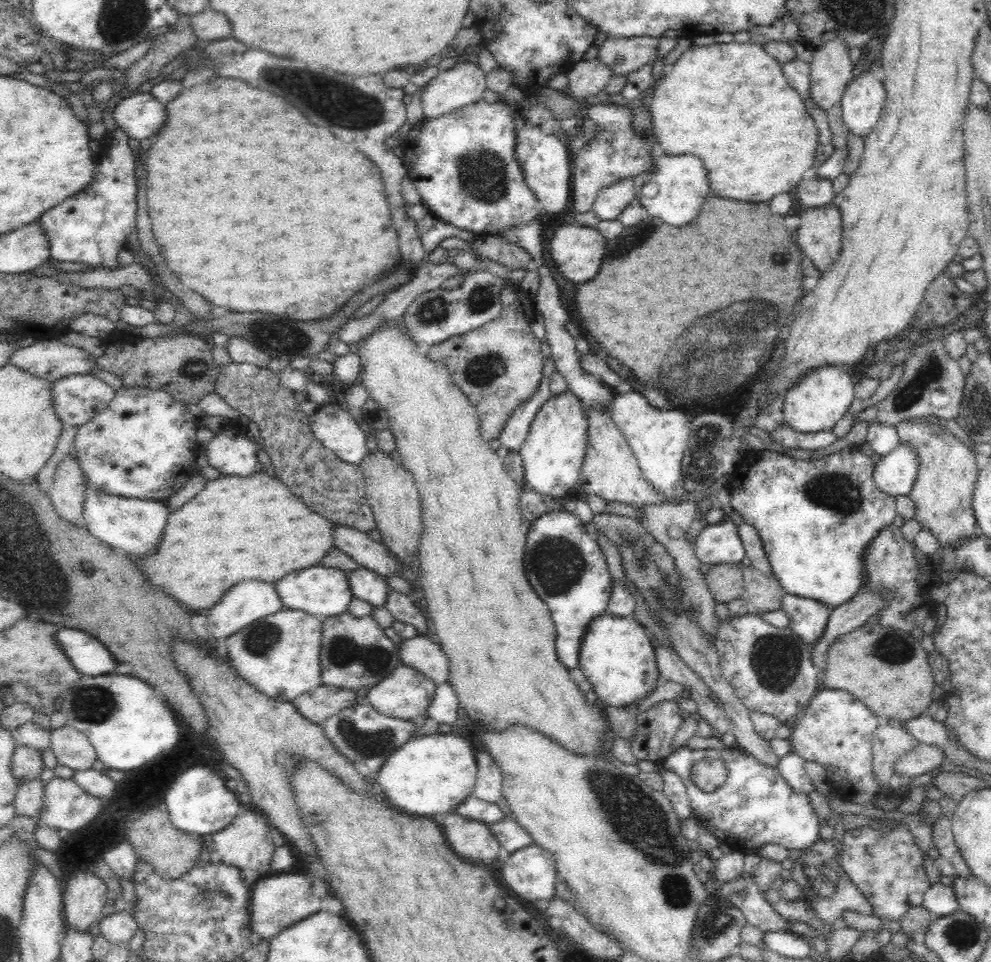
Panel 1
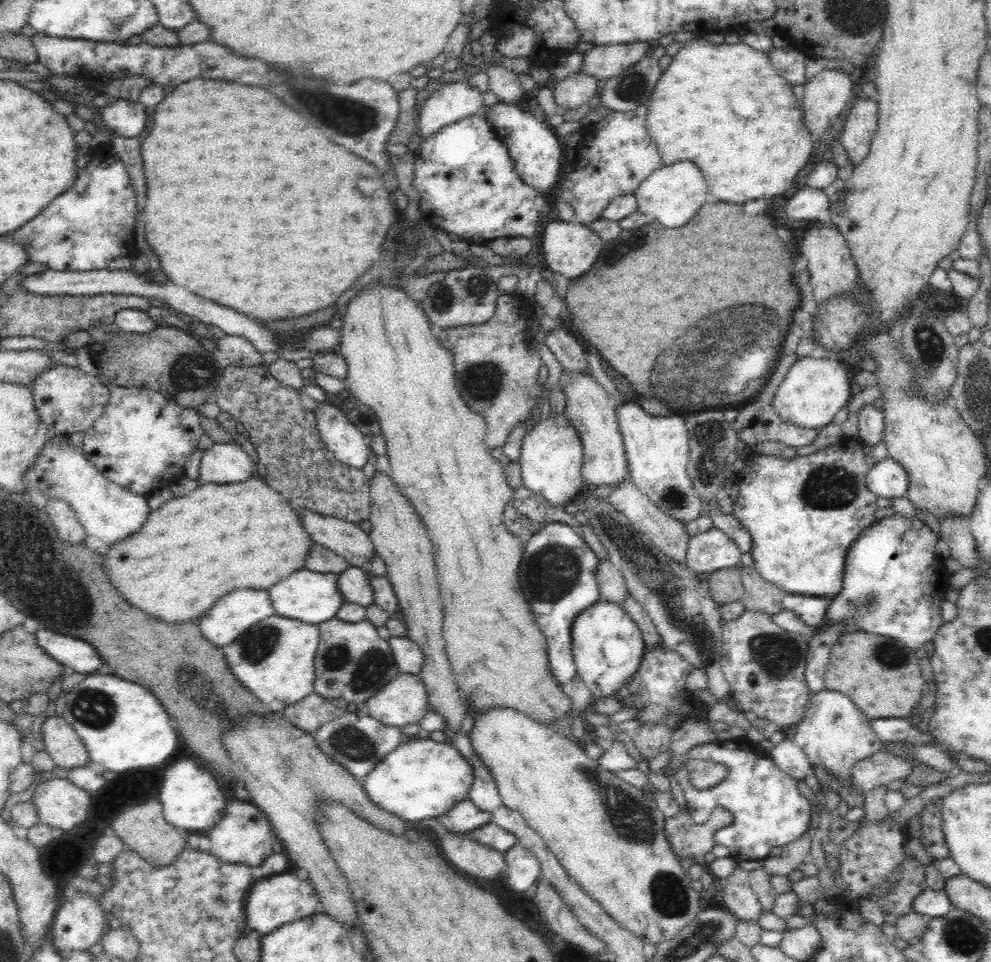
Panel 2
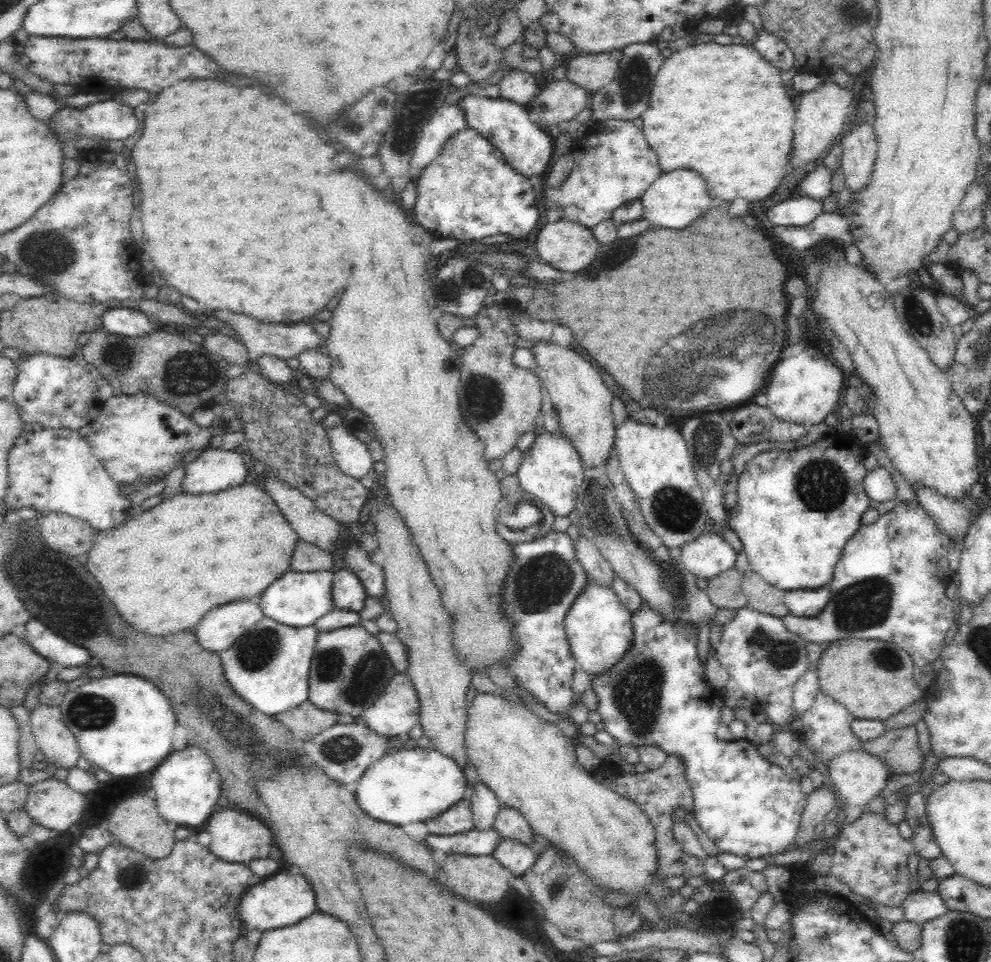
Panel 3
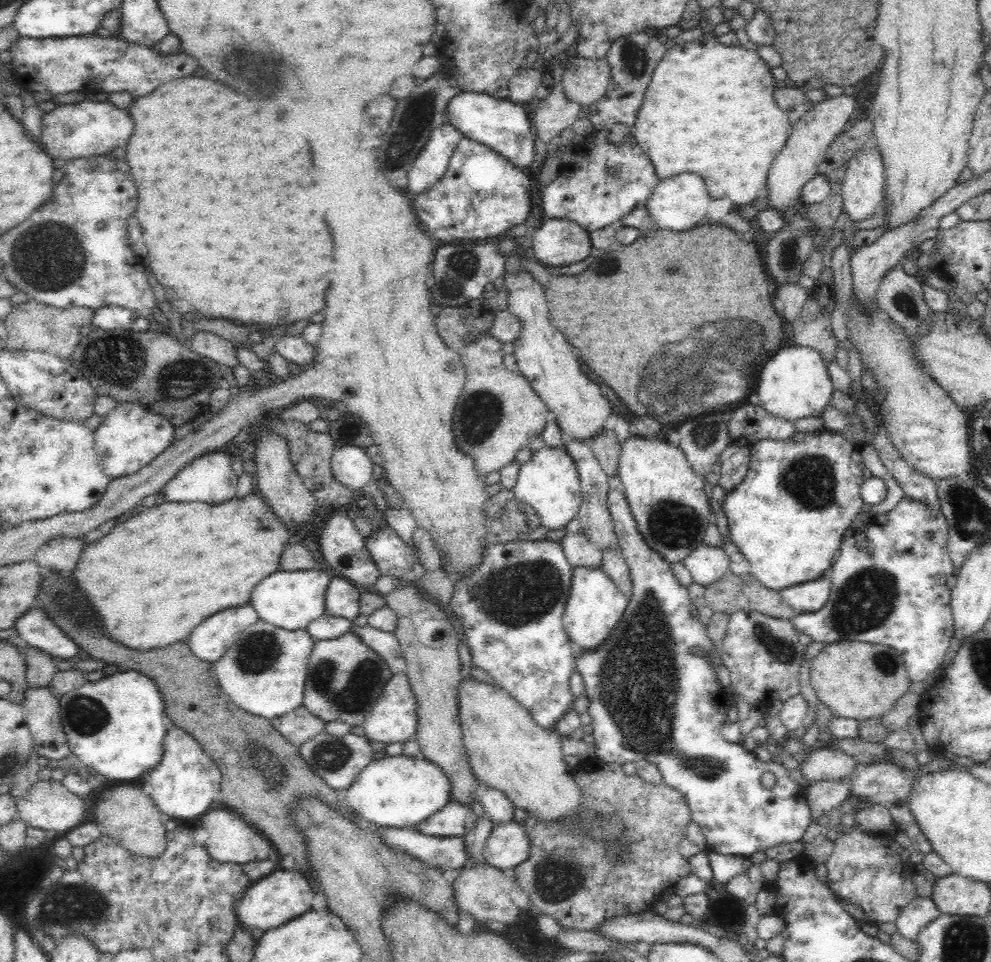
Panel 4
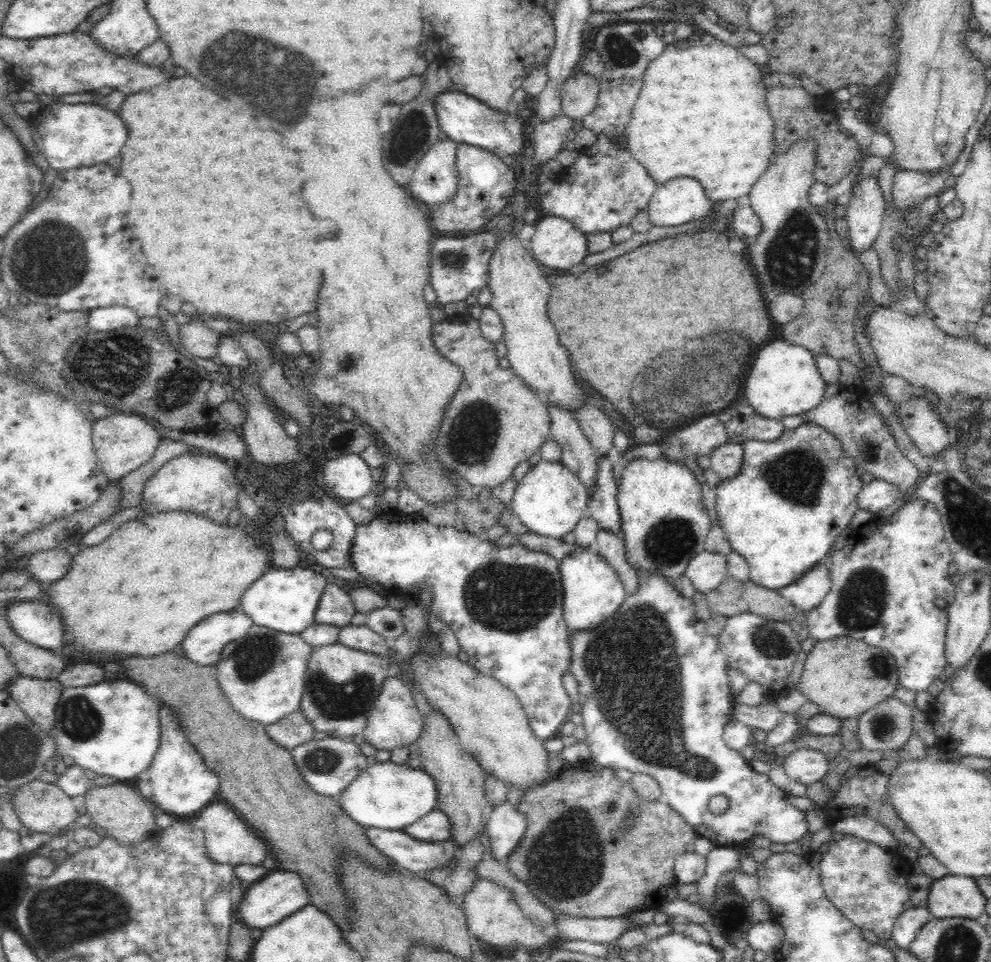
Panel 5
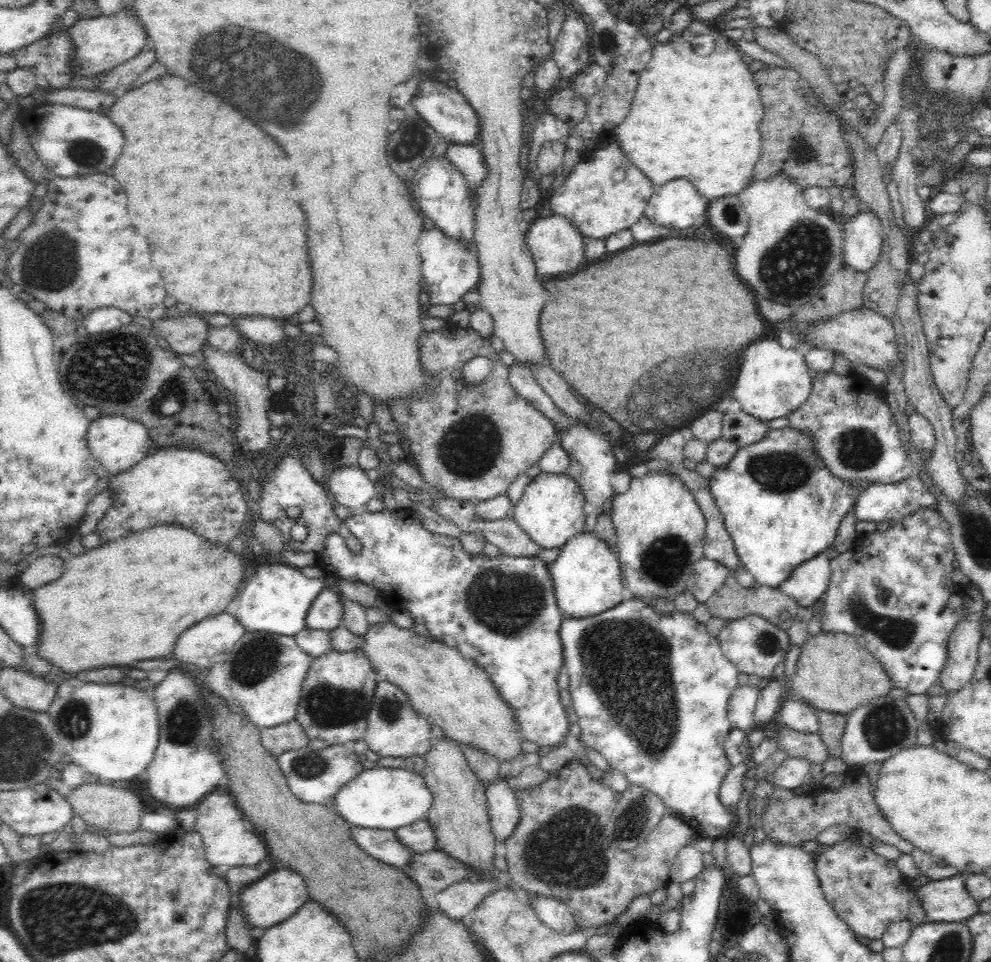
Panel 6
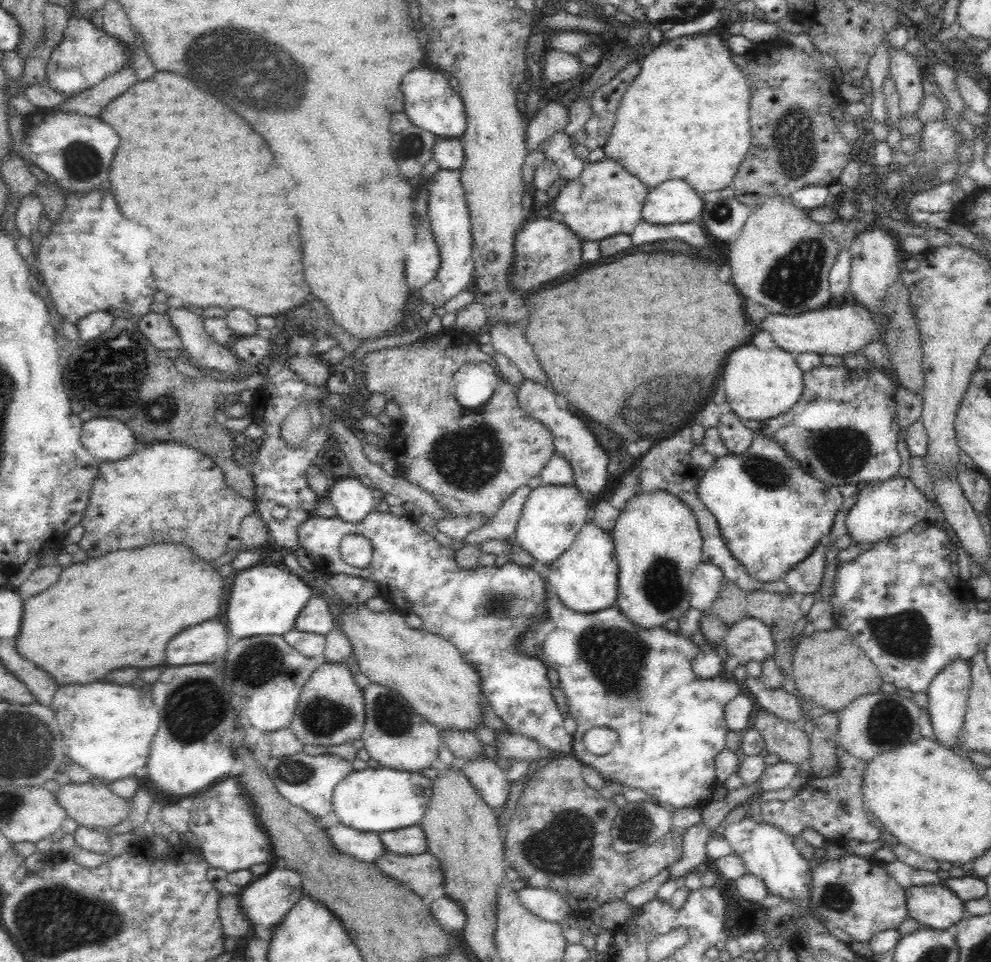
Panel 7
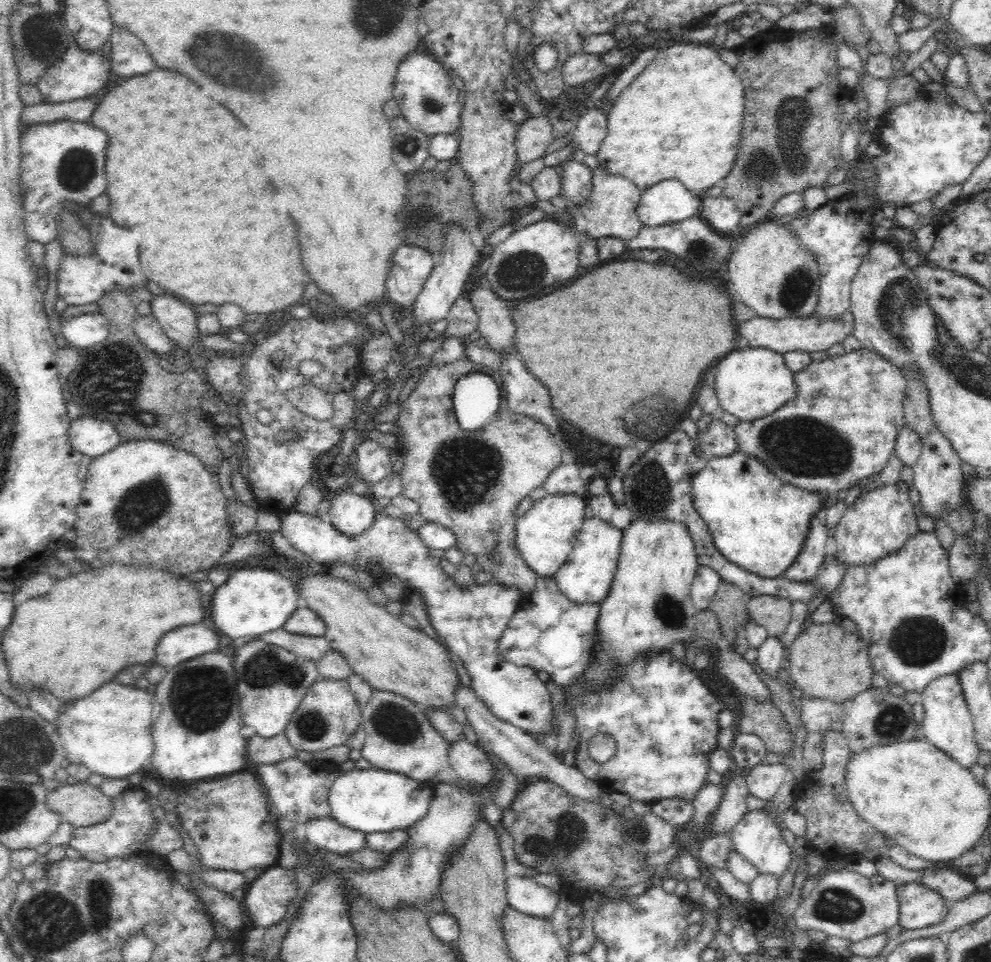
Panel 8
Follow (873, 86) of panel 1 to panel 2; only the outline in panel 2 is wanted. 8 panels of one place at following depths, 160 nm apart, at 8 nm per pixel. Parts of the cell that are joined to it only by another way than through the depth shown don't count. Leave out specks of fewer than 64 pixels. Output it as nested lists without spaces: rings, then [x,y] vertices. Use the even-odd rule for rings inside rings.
[[[860,96],[850,108],[839,139],[854,170],[866,160],[872,137],[877,129],[877,122],[878,103]]]

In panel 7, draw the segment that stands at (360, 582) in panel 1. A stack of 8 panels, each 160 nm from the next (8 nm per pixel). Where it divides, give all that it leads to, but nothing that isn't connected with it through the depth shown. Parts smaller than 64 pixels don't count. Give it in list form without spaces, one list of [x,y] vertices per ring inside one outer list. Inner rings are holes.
[[[315,593],[310,597],[294,622],[296,630],[323,635],[327,635],[333,629],[333,625],[334,619],[322,593]]]

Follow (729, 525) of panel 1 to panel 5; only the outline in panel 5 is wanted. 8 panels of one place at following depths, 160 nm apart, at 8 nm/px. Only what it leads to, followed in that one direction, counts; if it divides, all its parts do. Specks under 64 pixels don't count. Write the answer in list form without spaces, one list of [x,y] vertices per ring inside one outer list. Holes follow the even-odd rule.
[[[706,550],[696,553],[689,560],[684,575],[690,579],[696,592],[706,594],[718,589],[728,576],[727,558],[723,554]]]

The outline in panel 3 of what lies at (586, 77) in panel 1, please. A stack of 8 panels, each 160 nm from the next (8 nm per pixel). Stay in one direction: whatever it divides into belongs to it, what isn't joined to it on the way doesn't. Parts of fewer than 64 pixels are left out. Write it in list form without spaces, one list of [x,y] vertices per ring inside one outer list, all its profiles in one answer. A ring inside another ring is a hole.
[[[566,78],[553,79],[525,107],[536,126],[547,130],[548,126],[557,126],[560,122],[574,122],[575,116],[588,108],[589,100],[586,89]]]

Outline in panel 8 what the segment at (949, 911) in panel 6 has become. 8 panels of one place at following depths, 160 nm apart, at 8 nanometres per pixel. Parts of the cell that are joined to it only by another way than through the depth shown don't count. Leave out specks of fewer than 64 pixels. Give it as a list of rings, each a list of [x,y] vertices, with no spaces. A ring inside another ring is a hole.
[[[917,881],[899,884],[895,893],[898,926],[904,931],[939,924],[949,910],[949,902],[940,893]]]

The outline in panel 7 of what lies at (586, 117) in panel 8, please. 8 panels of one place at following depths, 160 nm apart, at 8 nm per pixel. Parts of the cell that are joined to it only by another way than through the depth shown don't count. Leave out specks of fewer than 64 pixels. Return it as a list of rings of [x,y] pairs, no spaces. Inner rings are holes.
[[[633,61],[598,90],[591,90],[592,114],[582,130],[572,137],[574,145],[582,144],[591,151],[602,148],[606,144],[620,99],[624,96],[630,82],[640,72],[640,66],[640,62]]]

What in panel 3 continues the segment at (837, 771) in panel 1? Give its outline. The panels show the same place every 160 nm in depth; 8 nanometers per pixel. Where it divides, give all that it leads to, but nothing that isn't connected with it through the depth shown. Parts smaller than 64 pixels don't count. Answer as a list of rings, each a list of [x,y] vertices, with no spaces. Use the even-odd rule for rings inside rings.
[[[820,692],[814,698],[812,708],[800,718],[800,724],[802,724],[804,732],[799,739],[806,742],[817,760],[826,763],[830,758],[846,752],[846,750],[858,751],[862,749],[863,741],[854,737],[851,730],[851,723],[854,720],[855,718],[847,712],[847,709],[842,704],[835,702],[832,697]]]

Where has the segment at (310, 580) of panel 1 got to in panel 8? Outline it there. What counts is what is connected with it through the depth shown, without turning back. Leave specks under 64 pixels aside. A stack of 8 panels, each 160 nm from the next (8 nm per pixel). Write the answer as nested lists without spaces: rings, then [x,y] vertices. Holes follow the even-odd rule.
[[[266,566],[240,568],[232,572],[226,582],[214,588],[210,616],[216,628],[240,646],[260,634],[280,628],[300,605],[299,601],[290,577],[281,570]]]

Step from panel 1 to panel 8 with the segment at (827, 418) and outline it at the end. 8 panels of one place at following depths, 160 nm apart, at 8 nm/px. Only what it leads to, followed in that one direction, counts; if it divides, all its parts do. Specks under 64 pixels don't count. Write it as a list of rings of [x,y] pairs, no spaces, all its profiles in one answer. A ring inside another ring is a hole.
[[[768,348],[734,349],[721,357],[715,365],[712,387],[718,397],[720,411],[736,416],[740,421],[768,416],[784,406],[796,392],[793,372],[788,370],[784,357]]]

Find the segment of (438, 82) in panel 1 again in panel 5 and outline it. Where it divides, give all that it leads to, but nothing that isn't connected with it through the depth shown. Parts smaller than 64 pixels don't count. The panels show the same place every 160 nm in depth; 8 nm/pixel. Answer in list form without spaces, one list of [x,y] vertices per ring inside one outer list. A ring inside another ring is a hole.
[[[446,139],[433,144],[425,153],[412,176],[412,181],[406,186],[411,197],[421,202],[427,211],[437,209],[442,204],[448,204],[458,192],[458,166],[456,163],[457,143]]]

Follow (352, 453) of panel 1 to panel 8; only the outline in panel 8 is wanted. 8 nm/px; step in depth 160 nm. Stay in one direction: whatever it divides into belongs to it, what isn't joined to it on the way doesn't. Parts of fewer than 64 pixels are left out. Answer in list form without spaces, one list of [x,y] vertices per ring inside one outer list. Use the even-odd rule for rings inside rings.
[[[346,487],[338,490],[330,502],[331,507],[326,513],[326,518],[338,532],[355,537],[372,526],[377,508],[374,499],[354,494]]]

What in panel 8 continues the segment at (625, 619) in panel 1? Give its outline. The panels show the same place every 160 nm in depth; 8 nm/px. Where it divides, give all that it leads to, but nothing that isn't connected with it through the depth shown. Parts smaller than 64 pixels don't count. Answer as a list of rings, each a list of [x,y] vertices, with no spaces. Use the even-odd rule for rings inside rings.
[[[592,516],[585,518],[576,537],[576,544],[566,562],[556,571],[553,579],[560,592],[572,602],[599,604],[608,595],[616,574],[623,530],[614,528],[608,521]]]

